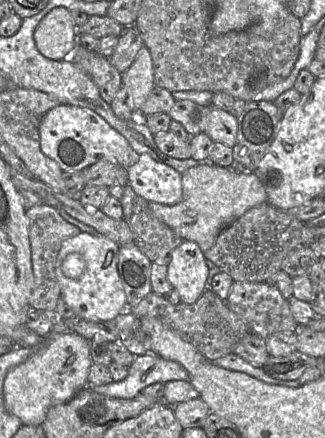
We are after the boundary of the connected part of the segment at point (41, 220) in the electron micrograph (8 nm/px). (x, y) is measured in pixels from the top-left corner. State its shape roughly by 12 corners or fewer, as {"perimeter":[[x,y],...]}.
{"perimeter":[[47,204],[27,209],[30,306],[55,312],[62,243],[81,230]]}

